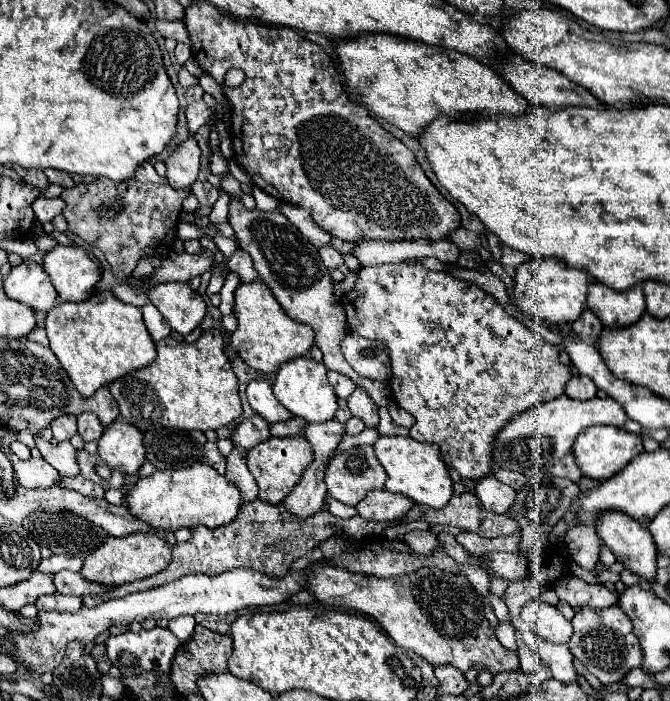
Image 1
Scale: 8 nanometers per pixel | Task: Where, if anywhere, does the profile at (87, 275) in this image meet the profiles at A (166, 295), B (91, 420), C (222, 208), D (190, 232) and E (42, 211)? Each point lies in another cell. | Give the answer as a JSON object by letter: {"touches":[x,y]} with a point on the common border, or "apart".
{"A":"apart","B":"apart","C":"apart","D":"apart","E":"apart"}

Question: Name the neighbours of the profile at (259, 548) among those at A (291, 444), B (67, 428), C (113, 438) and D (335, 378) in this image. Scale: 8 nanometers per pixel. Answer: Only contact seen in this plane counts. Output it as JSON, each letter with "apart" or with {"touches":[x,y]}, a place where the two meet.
{"A":{"touches":[269,502]},"B":"apart","C":"apart","D":"apart"}

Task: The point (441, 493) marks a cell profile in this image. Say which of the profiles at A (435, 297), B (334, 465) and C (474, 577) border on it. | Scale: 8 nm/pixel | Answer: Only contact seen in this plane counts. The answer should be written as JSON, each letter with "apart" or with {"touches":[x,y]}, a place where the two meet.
{"A":{"touches":[433,443]},"B":{"touches":[381,465]},"C":"apart"}

